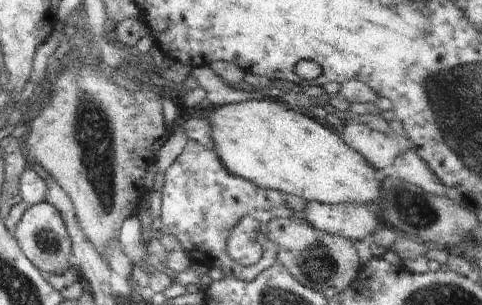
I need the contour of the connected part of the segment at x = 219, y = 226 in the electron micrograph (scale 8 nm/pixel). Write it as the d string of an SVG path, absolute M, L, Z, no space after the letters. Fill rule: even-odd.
M206 117L190 118L180 123L186 133L184 151L165 171L162 185L160 221L162 232L174 235L184 253L193 262L210 266L212 259L224 251L226 239L240 219L252 217L261 225L272 218L293 218L297 213L288 207L281 191L261 188L251 181L232 175L214 153L210 121Z

